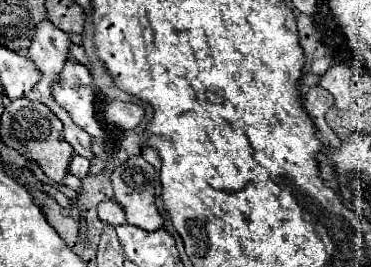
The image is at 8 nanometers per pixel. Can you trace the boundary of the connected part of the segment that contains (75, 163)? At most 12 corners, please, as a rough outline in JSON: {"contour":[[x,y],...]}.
{"contour":[[73,155],[69,171],[83,179],[89,173],[89,163],[81,155]]}

